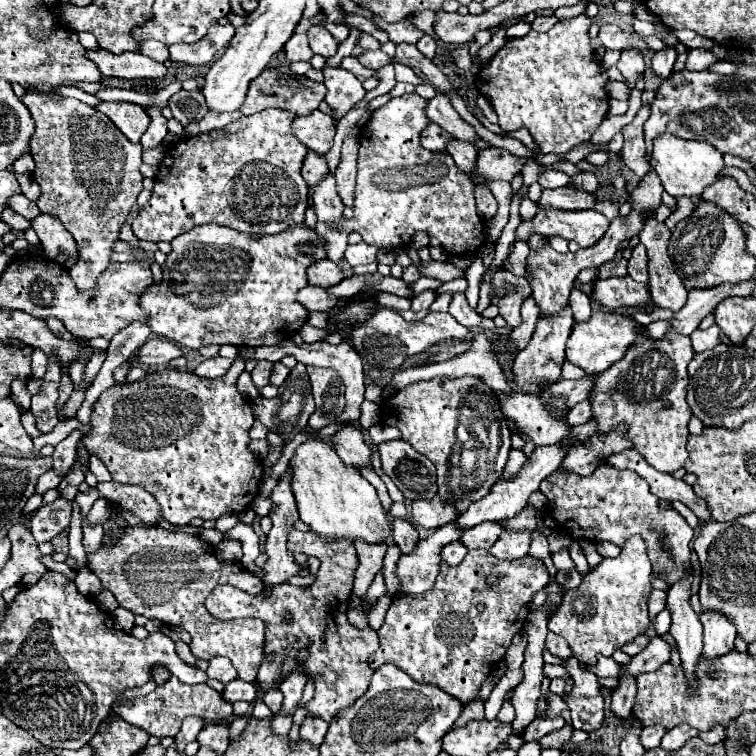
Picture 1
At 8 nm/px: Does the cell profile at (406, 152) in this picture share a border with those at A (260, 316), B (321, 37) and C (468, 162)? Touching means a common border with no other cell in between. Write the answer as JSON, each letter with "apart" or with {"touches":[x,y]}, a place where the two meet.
{"A":{"touches":[322,242]},"B":"apart","C":{"touches":[459,167]}}

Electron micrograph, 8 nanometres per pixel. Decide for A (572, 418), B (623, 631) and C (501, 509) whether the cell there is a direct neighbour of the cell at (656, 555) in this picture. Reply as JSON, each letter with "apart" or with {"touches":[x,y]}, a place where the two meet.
{"A":"apart","B":{"touches":[645,546]},"C":{"touches":[545,478]}}

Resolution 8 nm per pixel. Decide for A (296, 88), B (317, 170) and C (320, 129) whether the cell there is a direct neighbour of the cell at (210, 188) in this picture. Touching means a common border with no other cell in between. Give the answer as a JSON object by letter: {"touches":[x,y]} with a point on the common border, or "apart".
{"A":{"touches":[271,107]},"B":{"touches":[301,169]},"C":{"touches":[295,135]}}

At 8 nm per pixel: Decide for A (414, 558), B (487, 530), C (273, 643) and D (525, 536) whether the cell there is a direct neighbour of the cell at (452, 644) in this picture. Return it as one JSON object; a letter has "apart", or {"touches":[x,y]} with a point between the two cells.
{"A":{"touches":[430,588]},"B":{"touches":[479,549]},"C":{"touches":[373,652]},"D":{"touches":[505,558]}}

